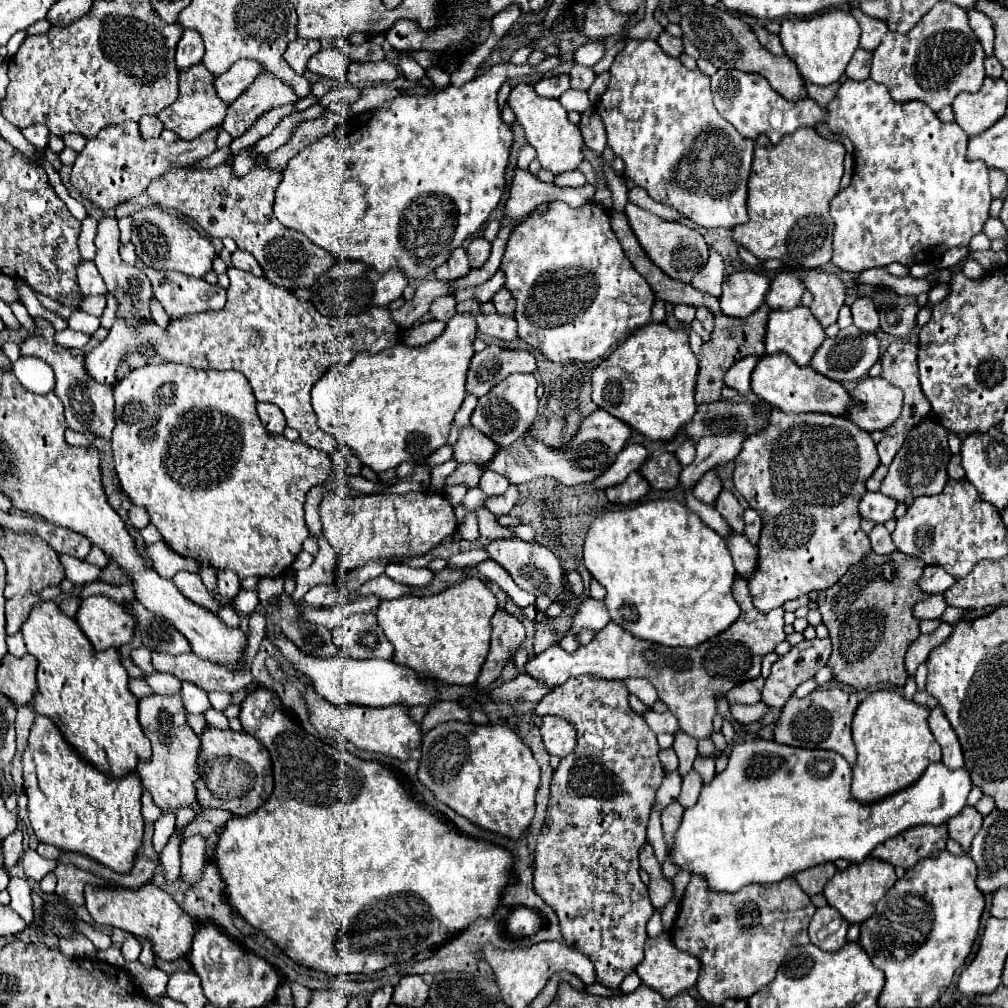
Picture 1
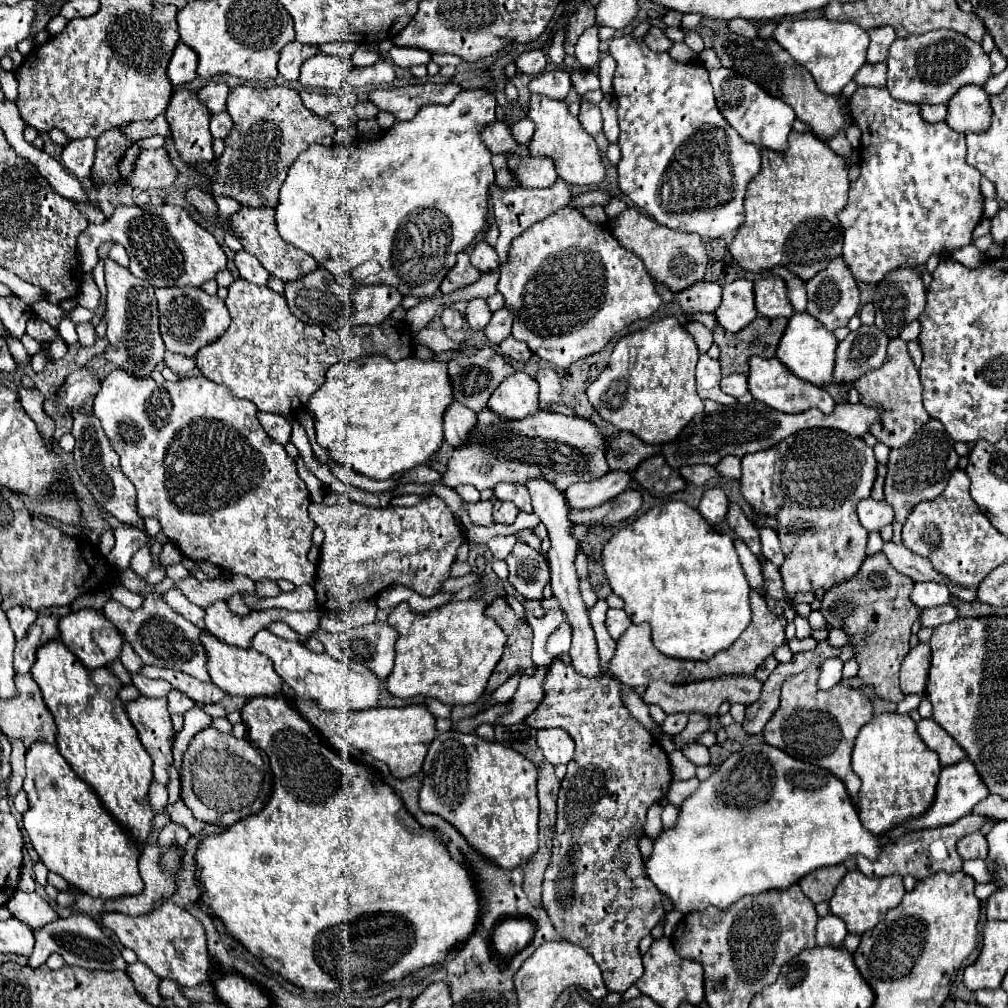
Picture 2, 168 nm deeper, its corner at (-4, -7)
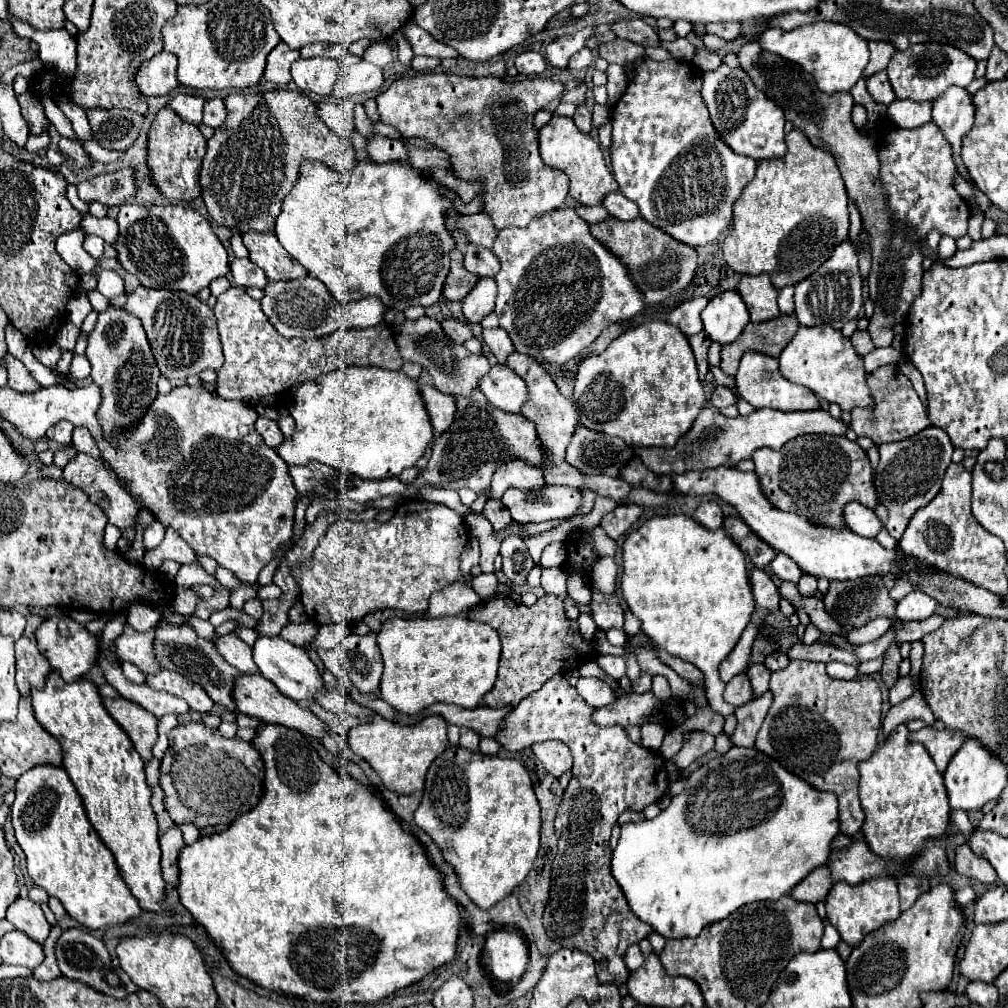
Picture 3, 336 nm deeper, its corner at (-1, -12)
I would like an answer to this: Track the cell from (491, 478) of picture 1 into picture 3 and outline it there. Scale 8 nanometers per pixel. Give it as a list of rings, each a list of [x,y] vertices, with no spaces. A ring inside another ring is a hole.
[[[545,486],[539,492],[525,492],[519,488],[507,488],[501,502],[505,504],[505,508],[511,512],[511,518],[525,524],[525,522],[545,522],[545,520],[565,520],[575,516],[577,508],[581,506],[581,492],[575,488],[567,488],[567,486]]]

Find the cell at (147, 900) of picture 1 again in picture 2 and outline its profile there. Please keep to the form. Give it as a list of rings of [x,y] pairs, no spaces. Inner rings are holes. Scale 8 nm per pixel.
[[[162,903],[158,909],[140,917],[128,917],[124,913],[104,913],[102,925],[112,929],[124,947],[136,951],[138,959],[146,963],[158,977],[168,977],[188,987],[194,987],[208,979],[210,955],[206,949],[204,927],[186,909],[174,903]]]

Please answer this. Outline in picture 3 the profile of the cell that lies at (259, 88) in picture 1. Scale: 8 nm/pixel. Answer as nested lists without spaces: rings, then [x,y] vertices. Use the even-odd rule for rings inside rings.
[[[269,90],[259,94],[231,94],[225,98],[227,118],[223,126],[207,140],[207,154],[199,172],[201,196],[209,216],[227,228],[243,232],[275,232],[275,220],[281,212],[283,198],[291,192],[305,160],[319,160],[337,172],[351,172],[357,158],[351,142],[339,138],[319,116],[317,104],[295,90]]]

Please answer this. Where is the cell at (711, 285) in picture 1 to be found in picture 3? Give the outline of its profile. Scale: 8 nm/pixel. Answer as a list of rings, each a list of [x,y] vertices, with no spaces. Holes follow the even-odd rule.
[[[699,296],[699,298],[687,298],[683,300],[679,306],[675,306],[673,310],[669,310],[667,318],[671,324],[675,324],[685,336],[697,334],[703,330],[703,322],[701,322],[701,310],[707,306],[707,298]]]

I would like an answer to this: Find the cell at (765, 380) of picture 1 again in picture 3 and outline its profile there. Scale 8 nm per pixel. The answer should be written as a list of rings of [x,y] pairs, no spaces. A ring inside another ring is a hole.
[[[747,350],[741,358],[735,380],[737,380],[737,390],[739,390],[741,398],[745,402],[753,404],[755,408],[775,408],[775,410],[813,410],[813,408],[819,408],[817,396],[811,390],[807,390],[805,386],[793,384],[781,376],[779,358],[773,358],[773,356]]]

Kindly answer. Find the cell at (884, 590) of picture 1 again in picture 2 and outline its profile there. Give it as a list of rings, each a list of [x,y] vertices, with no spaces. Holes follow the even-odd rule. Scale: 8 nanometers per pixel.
[[[884,553],[866,557],[862,569],[846,583],[830,589],[822,599],[822,615],[830,627],[836,627],[836,617],[842,617],[842,629],[846,629],[848,645],[854,649],[858,663],[860,683],[874,687],[874,693],[886,701],[900,703],[904,693],[898,683],[900,665],[910,651],[910,627],[916,621],[920,609],[910,601],[914,581],[898,573]]]

